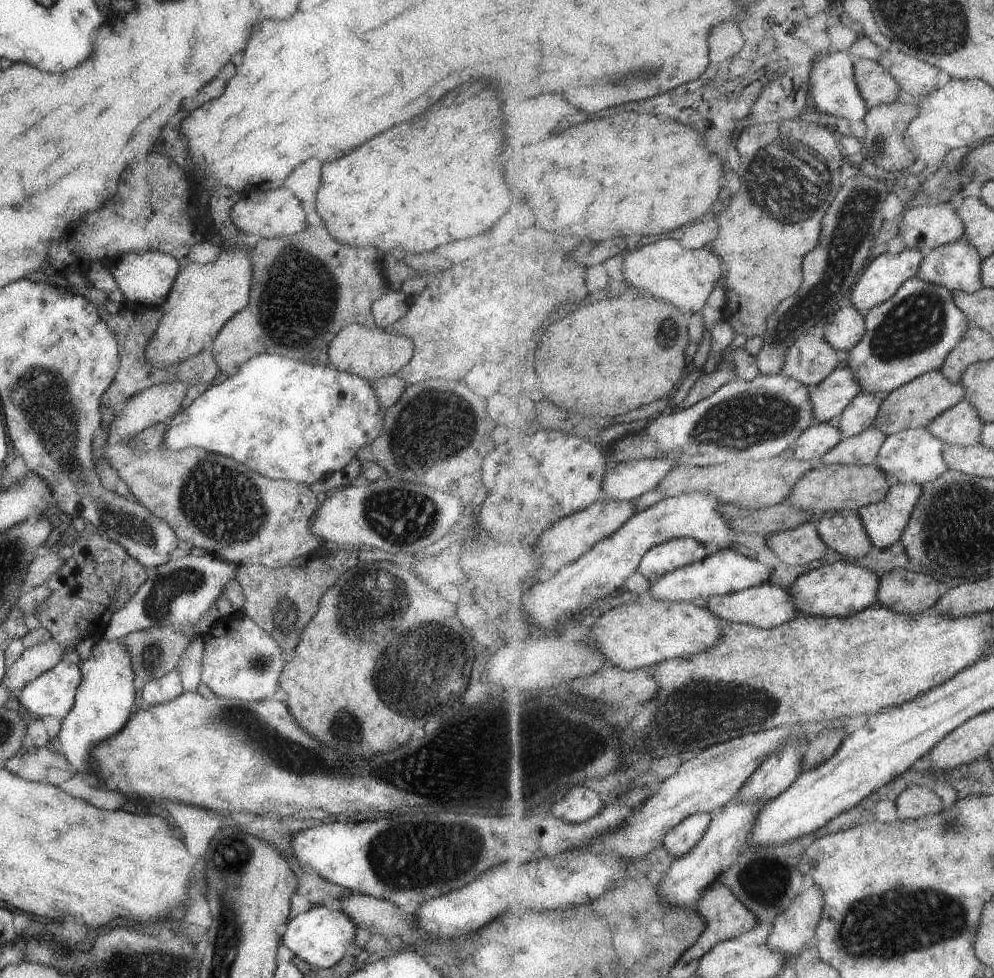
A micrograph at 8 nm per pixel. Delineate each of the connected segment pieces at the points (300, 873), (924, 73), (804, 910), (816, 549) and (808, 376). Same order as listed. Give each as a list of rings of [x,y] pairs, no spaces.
[[[295,857],[288,858],[288,863],[298,880],[297,888],[290,896],[289,918],[311,910],[314,906],[339,909],[340,898],[352,893],[346,888],[325,880],[313,869],[302,865]]]
[[[897,48],[883,51],[878,63],[911,96],[924,98],[936,90],[937,74],[941,70],[932,64],[909,56]]]
[[[815,884],[807,888],[800,896],[797,896],[793,905],[785,910],[774,923],[771,934],[768,936],[767,946],[771,947],[773,951],[780,951],[783,955],[792,961],[799,956],[805,948],[807,943],[813,943],[816,938],[816,931],[820,925],[821,918],[824,911],[824,894]]]
[[[806,523],[791,531],[769,535],[766,545],[778,557],[781,566],[807,566],[821,560],[828,544],[821,539],[816,523]]]
[[[809,333],[798,338],[796,342],[790,346],[784,357],[785,362],[782,366],[781,374],[794,378],[810,388],[820,385],[821,382],[837,368],[837,364],[839,364],[839,360],[837,360],[837,350],[835,350],[823,336],[814,336]]]

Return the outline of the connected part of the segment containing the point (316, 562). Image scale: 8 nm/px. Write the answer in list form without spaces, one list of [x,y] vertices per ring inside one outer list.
[[[340,546],[326,555],[309,556],[307,561],[297,567],[291,564],[279,567],[278,569],[268,569],[263,565],[247,565],[237,567],[235,581],[240,584],[243,594],[243,614],[248,616],[257,626],[274,638],[276,645],[287,655],[298,643],[303,627],[309,622],[309,619],[315,614],[320,599],[330,586],[338,580],[341,574],[348,568],[358,563],[357,551],[355,548]]]

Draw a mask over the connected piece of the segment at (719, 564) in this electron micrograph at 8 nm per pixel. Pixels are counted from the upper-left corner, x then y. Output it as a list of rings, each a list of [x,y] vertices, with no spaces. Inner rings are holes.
[[[720,549],[709,555],[704,561],[685,565],[662,577],[657,577],[653,581],[647,580],[649,586],[647,593],[660,601],[693,602],[697,598],[711,598],[715,595],[739,593],[770,583],[774,572],[777,572],[777,570],[778,568],[767,567],[765,564],[747,558],[747,556],[731,549]]]

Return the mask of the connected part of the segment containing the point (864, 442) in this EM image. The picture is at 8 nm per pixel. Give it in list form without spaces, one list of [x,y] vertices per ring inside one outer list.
[[[870,427],[858,436],[843,439],[836,448],[833,448],[828,454],[825,454],[825,457],[821,458],[820,464],[873,465],[880,457],[881,448],[887,438],[883,431]]]

